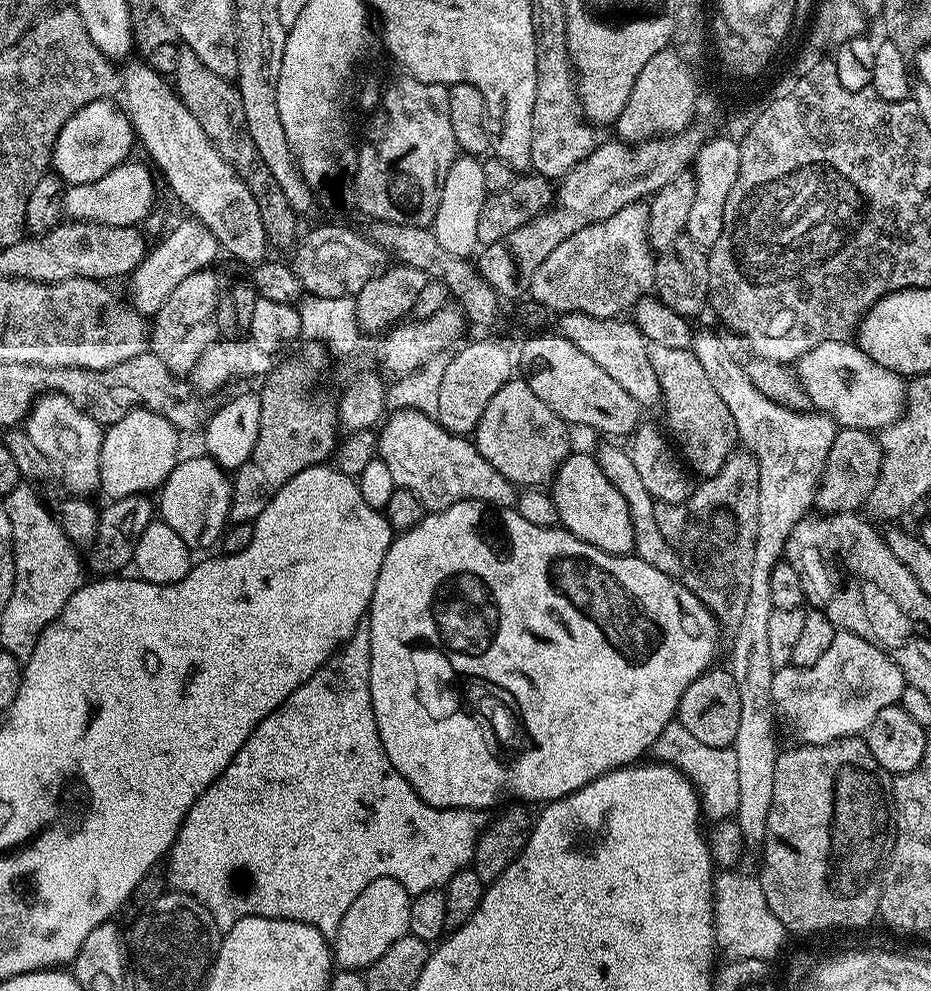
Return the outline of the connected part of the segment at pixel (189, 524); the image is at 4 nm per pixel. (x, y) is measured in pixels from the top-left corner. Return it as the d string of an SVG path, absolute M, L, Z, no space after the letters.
M199 455L192 458L186 456L177 461L158 494L161 521L177 532L191 550L202 550L219 543L229 523L229 508L232 501L232 482L229 473L210 456Z

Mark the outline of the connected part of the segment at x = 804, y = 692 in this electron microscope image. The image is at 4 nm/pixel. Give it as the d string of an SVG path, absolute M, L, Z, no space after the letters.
M837 631L834 642L830 642L830 650L814 662L814 666L797 668L780 666L772 673L772 702L777 717L789 720L796 727L799 738L805 744L825 744L840 740L843 736L860 736L867 732L870 722L874 722L878 710L886 710L886 706L899 704L904 693L906 681L902 670L888 654L853 632Z

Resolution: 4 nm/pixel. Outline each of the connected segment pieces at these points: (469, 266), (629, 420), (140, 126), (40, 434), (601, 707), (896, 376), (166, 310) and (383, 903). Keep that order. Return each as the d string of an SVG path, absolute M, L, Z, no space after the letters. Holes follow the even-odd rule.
M375 221L368 230L369 239L375 241L380 248L396 258L399 263L414 266L426 273L431 279L441 280L449 290L449 295L463 310L465 319L470 323L472 340L482 341L496 334L500 324L500 308L498 298L490 286L491 281L480 272L479 267L469 259L454 256L444 250L431 227L412 227L398 223L382 223Z
M541 331L539 334L532 334L528 341L518 352L518 364L524 367L522 378L558 414L564 423L569 426L581 424L584 428L593 428L596 432L605 432L605 437L620 438L616 436L631 437L642 423L642 409L638 402L594 358L582 354L574 342L570 342L559 331Z
M140 59L122 68L123 96L135 139L144 143L147 159L159 175L164 175L181 206L189 208L189 213L214 234L225 253L249 266L260 264L266 256L264 251L269 251L270 241L262 226L262 214L258 214L258 202L254 202L246 182L218 154L216 143L177 96L175 87Z
M48 392L39 396L33 404L31 412L26 417L26 431L30 442L46 454L58 469L58 475L63 487L73 497L88 498L100 492L100 459L102 458L102 442L104 441L104 428L90 418L70 398L57 392Z
M481 500L454 502L454 506L446 506L446 510L441 512L428 512L422 518L422 522L418 522L418 526L399 533L393 539L392 544L386 550L386 558L382 558L382 570L378 570L378 582L374 586L372 601L366 610L366 623L370 630L370 698L374 706L374 718L378 726L380 741L386 750L386 758L390 758L394 770L398 770L398 774L402 774L402 778L406 778L408 785L430 806L435 808L475 808L477 810L489 810L488 808L494 807L503 796L517 796L520 799L517 801L520 802L528 802L524 800L540 800L539 802L560 800L563 796L577 792L582 786L594 782L599 776L605 776L616 768L627 768L637 763L643 757L640 755L651 749L653 742L658 738L658 734L662 734L664 727L673 723L676 707L680 705L682 694L690 686L690 682L694 682L701 674L713 667L715 660L712 659L716 656L716 643L719 642L720 635L722 635L722 629L717 624L716 617L706 610L706 606L702 606L702 602L698 602L696 595L677 577L662 574L662 570L650 566L650 562L640 559L635 554L612 556L608 552L598 550L598 546L590 546L590 542L582 542L582 538L578 538L563 526L555 528L534 526L534 522L526 522L526 518L522 518L522 514L517 512L515 507L497 508L496 505L487 504ZM472 688L488 688L490 695L504 700L506 707L516 708L517 714L524 719L524 728L528 731L529 738L532 739L532 745L522 749L509 764L500 760L500 748L496 745L496 736L492 733L491 726L472 709Z
M847 339L822 342L814 346L814 350L807 352L801 360L795 361L794 371L810 398L812 408L829 416L840 428L857 428L863 432L883 430L889 428L904 413L906 407L905 377L899 372L891 372L889 368L878 366L878 362L874 362L861 350L859 343L849 342Z
M205 270L190 274L184 279L174 294L166 298L166 306L158 310L158 314L150 320L150 348L157 356L170 366L170 370L178 376L187 377L196 369L198 358L210 345L217 343L220 331L216 325L216 307L222 295L220 280L215 271Z
M383 876L370 882L370 886L366 886L366 890L362 890L362 894L358 894L358 898L354 898L354 902L350 902L350 910L346 910L346 914L342 918L342 926L335 934L335 963L344 970L368 969L375 960L382 958L382 954L386 954L386 950L390 950L390 946L394 946L394 942L398 942L398 938L409 935L408 923L411 909L412 897L394 878Z

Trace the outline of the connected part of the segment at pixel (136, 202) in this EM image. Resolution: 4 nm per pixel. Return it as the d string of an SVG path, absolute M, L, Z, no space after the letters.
M125 162L102 174L94 182L74 184L63 189L62 212L69 221L89 220L95 224L109 224L110 226L139 225L152 208L152 176L154 172L147 163L132 164Z

